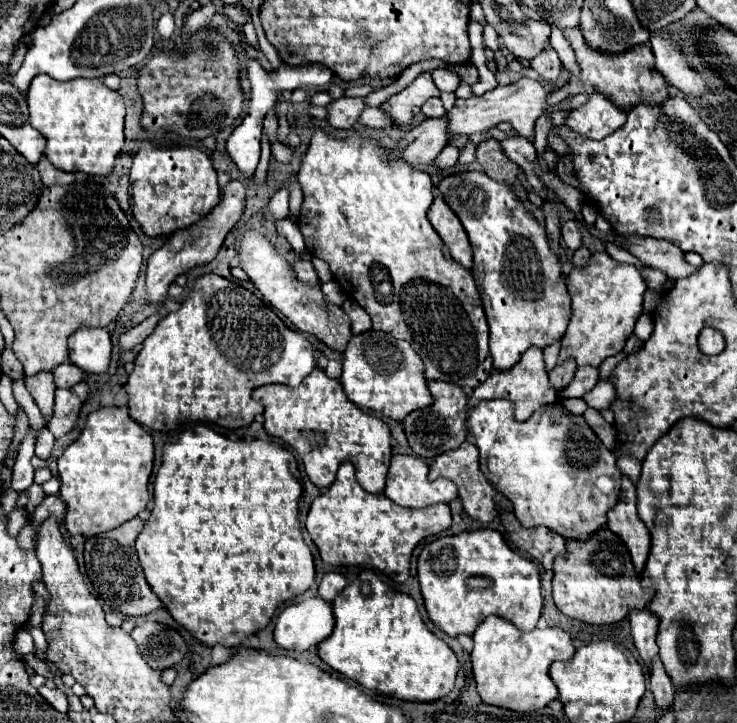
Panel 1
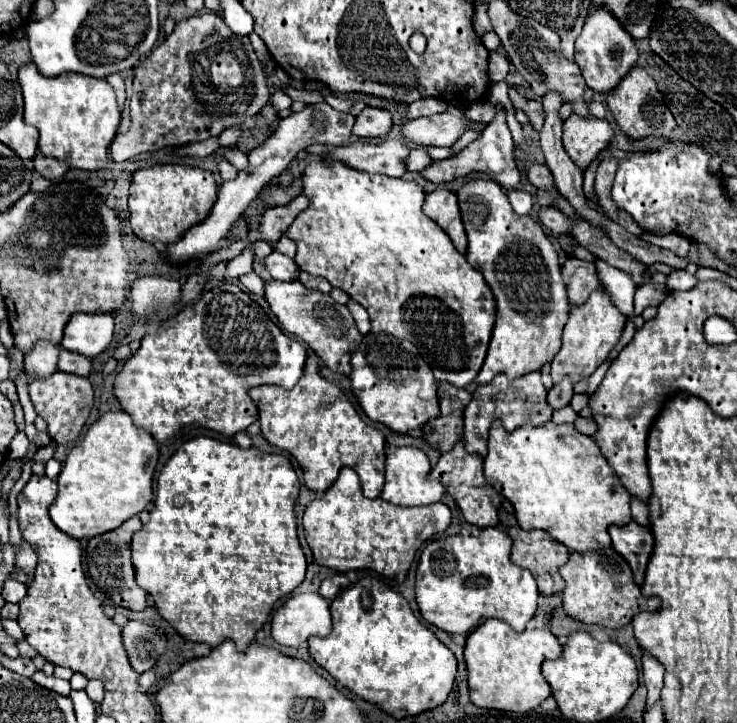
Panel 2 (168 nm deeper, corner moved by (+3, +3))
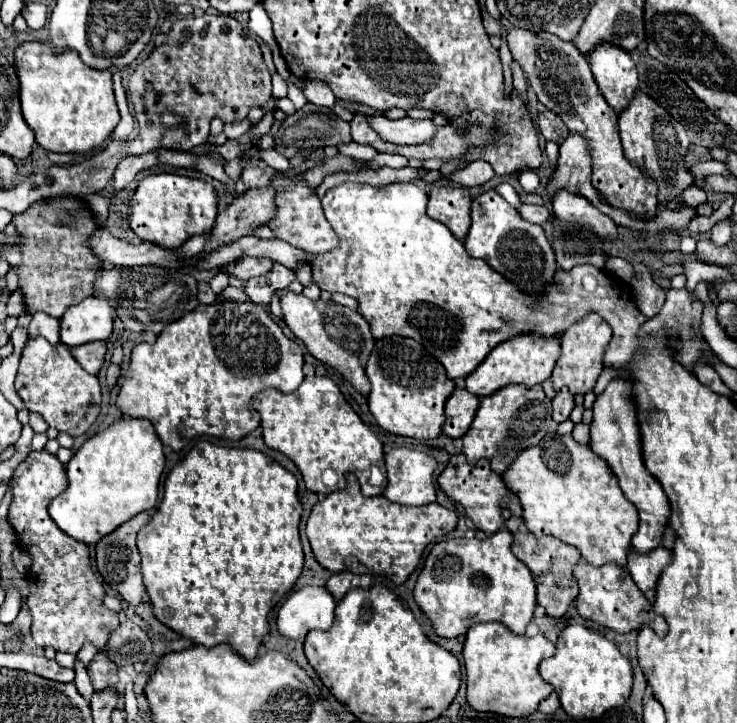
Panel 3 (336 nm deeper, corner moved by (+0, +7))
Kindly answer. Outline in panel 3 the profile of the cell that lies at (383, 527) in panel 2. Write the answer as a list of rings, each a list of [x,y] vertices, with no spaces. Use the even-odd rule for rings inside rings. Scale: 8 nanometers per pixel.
[[[346,473],[346,487],[340,491],[328,493],[324,499],[320,499],[314,505],[308,517],[308,523],[306,523],[306,535],[310,539],[316,561],[324,569],[332,573],[350,571],[356,575],[364,575],[364,573],[366,575],[388,575],[396,585],[402,585],[410,577],[410,573],[418,567],[426,545],[454,531],[456,525],[458,525],[456,513],[438,503],[430,503],[422,507],[404,507],[404,505],[388,501],[386,497],[364,497],[360,493],[358,479],[352,473]]]

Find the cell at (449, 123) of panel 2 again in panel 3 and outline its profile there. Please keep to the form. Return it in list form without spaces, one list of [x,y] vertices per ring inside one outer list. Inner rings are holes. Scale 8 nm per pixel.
[[[372,115],[368,117],[368,123],[372,129],[384,137],[384,141],[394,143],[394,145],[418,145],[426,143],[434,135],[434,123],[428,121],[416,121],[410,117],[392,121],[386,119],[384,115]]]

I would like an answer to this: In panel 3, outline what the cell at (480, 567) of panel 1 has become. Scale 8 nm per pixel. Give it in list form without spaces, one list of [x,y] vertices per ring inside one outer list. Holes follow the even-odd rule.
[[[502,529],[486,539],[446,539],[432,547],[424,561],[424,569],[418,575],[416,587],[414,587],[414,599],[420,605],[420,609],[426,613],[426,617],[432,621],[432,627],[438,637],[458,637],[464,635],[472,625],[484,623],[484,621],[496,621],[502,623],[506,629],[510,629],[516,635],[524,635],[526,625],[532,619],[534,607],[536,607],[536,585],[532,581],[532,575],[520,563],[512,551],[512,533]]]

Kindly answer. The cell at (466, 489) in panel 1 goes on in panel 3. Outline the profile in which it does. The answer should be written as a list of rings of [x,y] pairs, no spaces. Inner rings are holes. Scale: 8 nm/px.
[[[454,455],[454,457],[450,459],[448,467],[444,469],[444,473],[438,477],[438,485],[442,487],[442,491],[444,491],[450,499],[458,501],[458,503],[466,509],[466,515],[474,521],[474,525],[476,525],[476,521],[478,521],[478,529],[484,531],[486,535],[494,535],[496,531],[500,531],[500,529],[504,527],[504,521],[502,521],[502,515],[500,515],[500,513],[502,513],[500,501],[502,501],[502,497],[508,493],[508,489],[506,489],[502,477],[490,471],[488,461],[480,459],[480,461],[476,463],[476,467],[472,467],[472,465],[466,461],[464,455]]]

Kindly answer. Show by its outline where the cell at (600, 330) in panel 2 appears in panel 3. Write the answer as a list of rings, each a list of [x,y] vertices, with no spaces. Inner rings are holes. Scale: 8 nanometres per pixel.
[[[596,313],[584,317],[576,325],[572,325],[560,337],[562,355],[556,361],[556,367],[554,367],[554,373],[552,373],[554,391],[560,391],[562,387],[568,387],[572,395],[586,395],[588,391],[592,391],[600,373],[602,373],[602,357],[604,357],[604,349],[606,349],[610,337],[612,337],[612,329]]]

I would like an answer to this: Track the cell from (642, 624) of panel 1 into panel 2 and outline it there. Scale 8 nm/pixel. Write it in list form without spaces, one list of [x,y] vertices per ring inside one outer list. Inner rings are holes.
[[[643,651],[643,683],[649,691],[647,707],[659,699],[659,693],[663,689],[663,673],[665,673],[665,667],[659,661],[655,661],[651,653]]]

